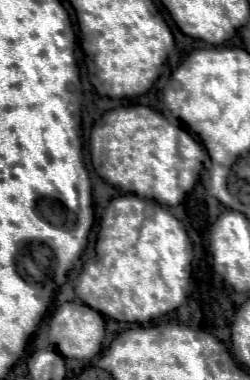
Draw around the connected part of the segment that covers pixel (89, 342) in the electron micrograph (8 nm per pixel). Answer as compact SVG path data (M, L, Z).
M62 303L52 315L48 337L64 357L92 359L104 341L104 319L88 305Z

